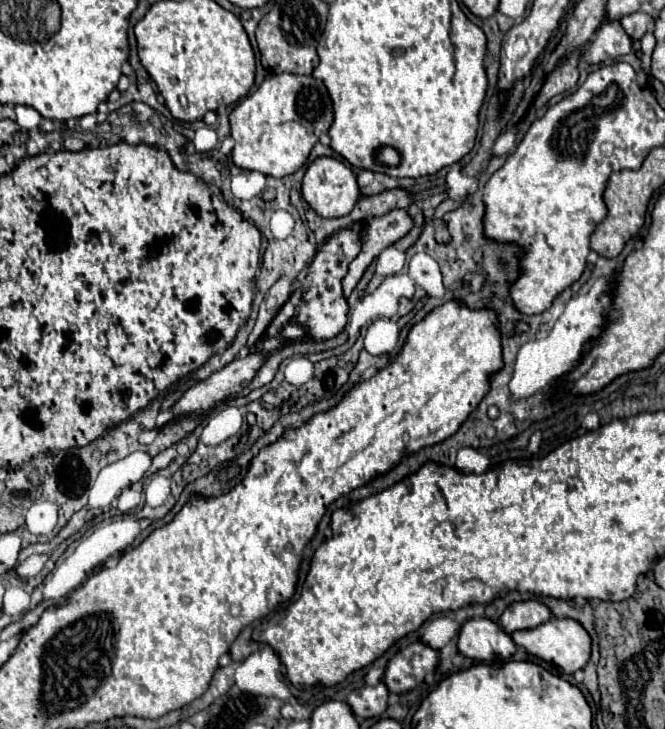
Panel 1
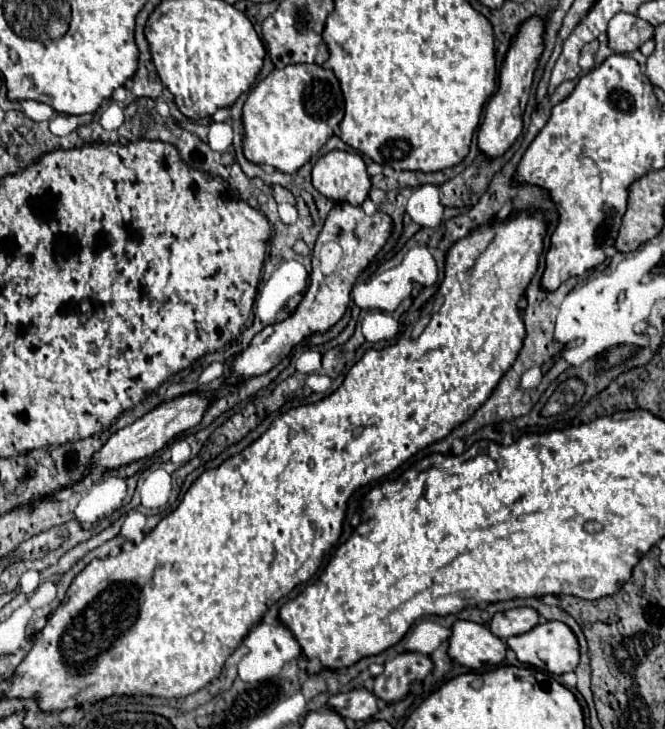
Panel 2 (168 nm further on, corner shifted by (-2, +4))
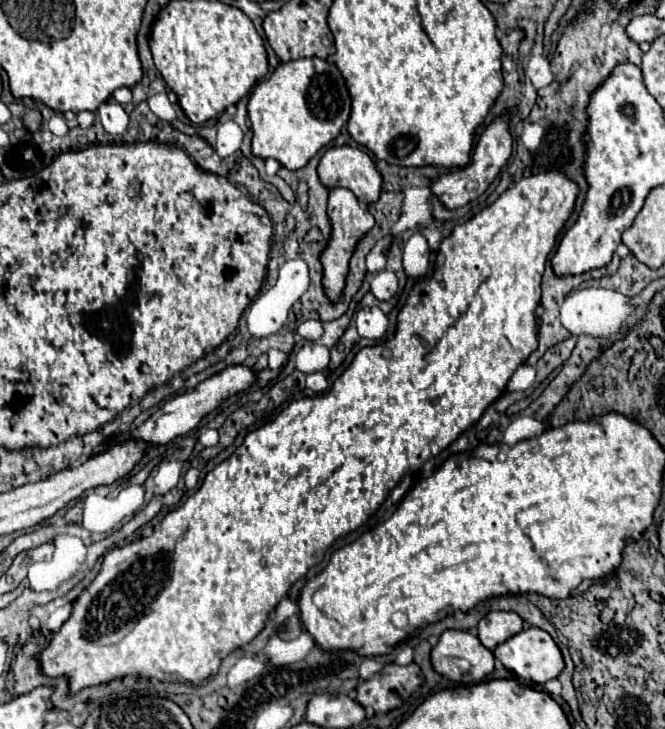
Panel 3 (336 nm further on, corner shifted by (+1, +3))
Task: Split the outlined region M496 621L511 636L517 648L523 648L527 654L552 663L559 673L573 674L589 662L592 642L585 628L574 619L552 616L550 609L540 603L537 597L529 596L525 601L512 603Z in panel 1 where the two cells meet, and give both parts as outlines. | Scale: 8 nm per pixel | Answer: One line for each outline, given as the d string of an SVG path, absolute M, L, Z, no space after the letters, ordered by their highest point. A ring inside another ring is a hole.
M529 596L525 601L515 602L506 607L496 621L503 631L511 636L514 631L534 629L549 621L551 617L551 611L544 603L540 603L537 597Z
M552 616L549 621L541 623L534 629L514 631L511 635L513 643L517 648L523 648L535 657L547 663L552 663L559 673L573 674L589 662L591 655L591 637L585 628L574 619L560 618Z

